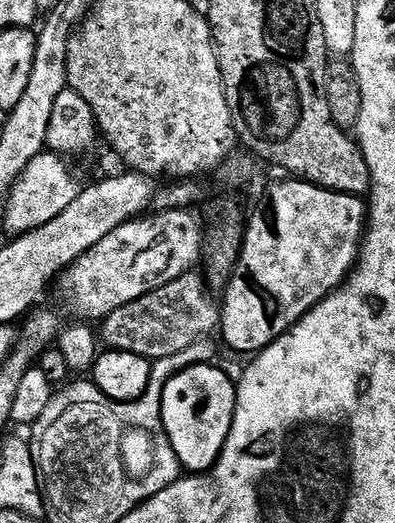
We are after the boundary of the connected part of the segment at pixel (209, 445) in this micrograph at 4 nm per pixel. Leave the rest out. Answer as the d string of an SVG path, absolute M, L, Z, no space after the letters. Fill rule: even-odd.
M195 363L179 371L163 387L159 412L163 418L163 432L173 445L180 468L187 473L207 473L223 452L229 429L235 416L236 380L230 379L211 363Z

